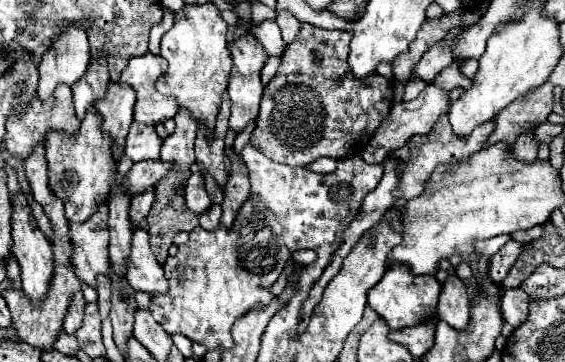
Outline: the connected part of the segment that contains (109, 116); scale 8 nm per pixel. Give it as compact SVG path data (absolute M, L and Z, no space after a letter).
M111 81L107 99L99 99L95 107L103 115L103 131L115 139L115 135L119 135L121 129L125 133L133 121L135 91L123 87L119 81Z

